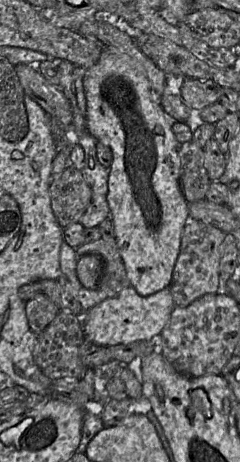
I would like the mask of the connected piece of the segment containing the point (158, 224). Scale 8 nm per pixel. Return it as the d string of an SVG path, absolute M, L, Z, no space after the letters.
M102 51L99 60L84 69L87 130L109 146L113 162L108 179L107 201L115 228L115 241L130 286L141 296L149 296L169 287L179 255L184 227L190 218L188 202L180 186L179 143L166 120L166 112L156 99L144 70L121 52Z

